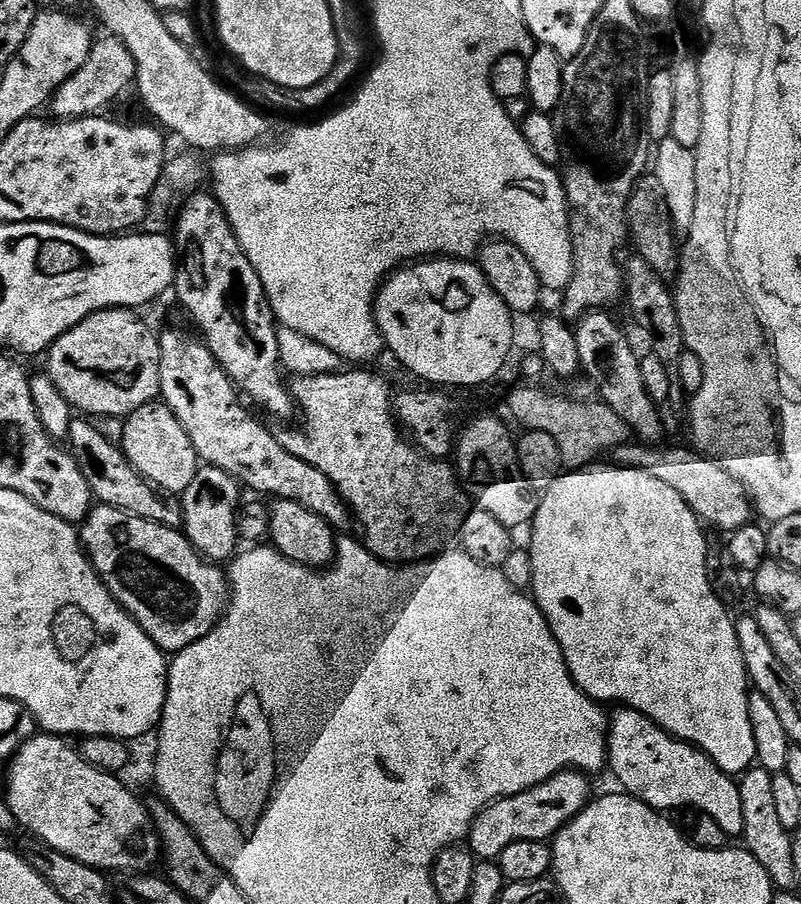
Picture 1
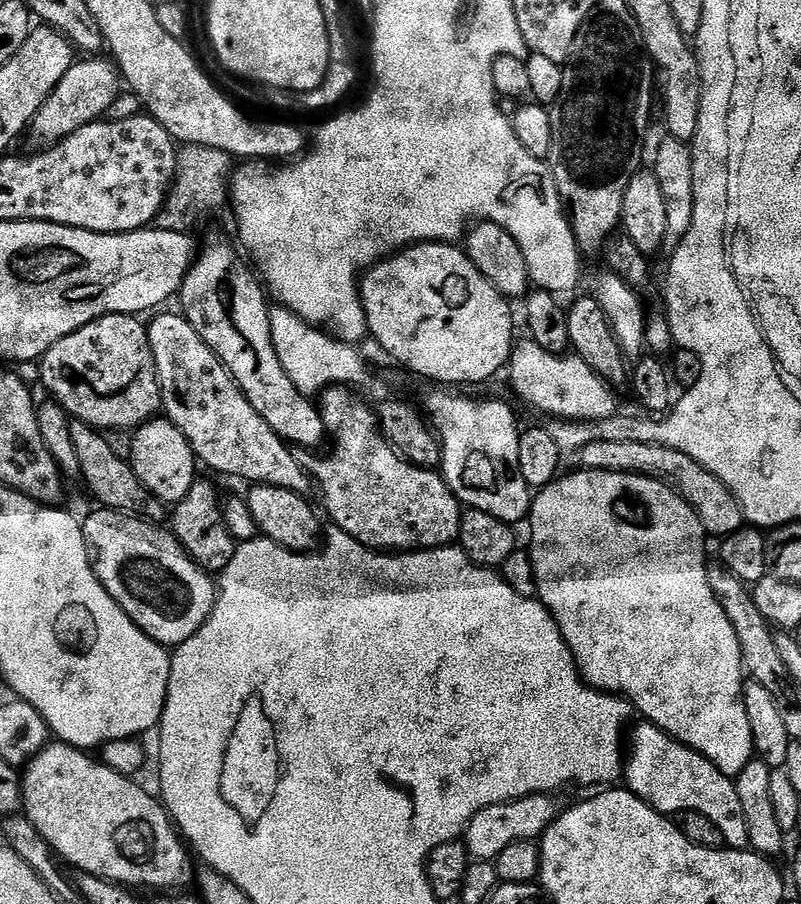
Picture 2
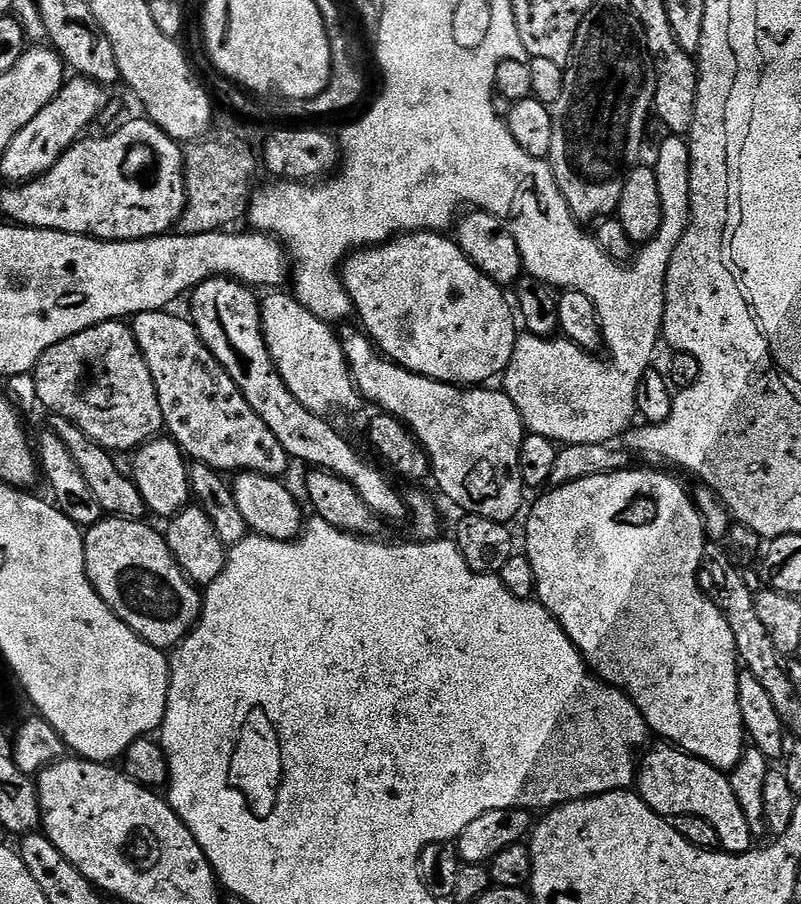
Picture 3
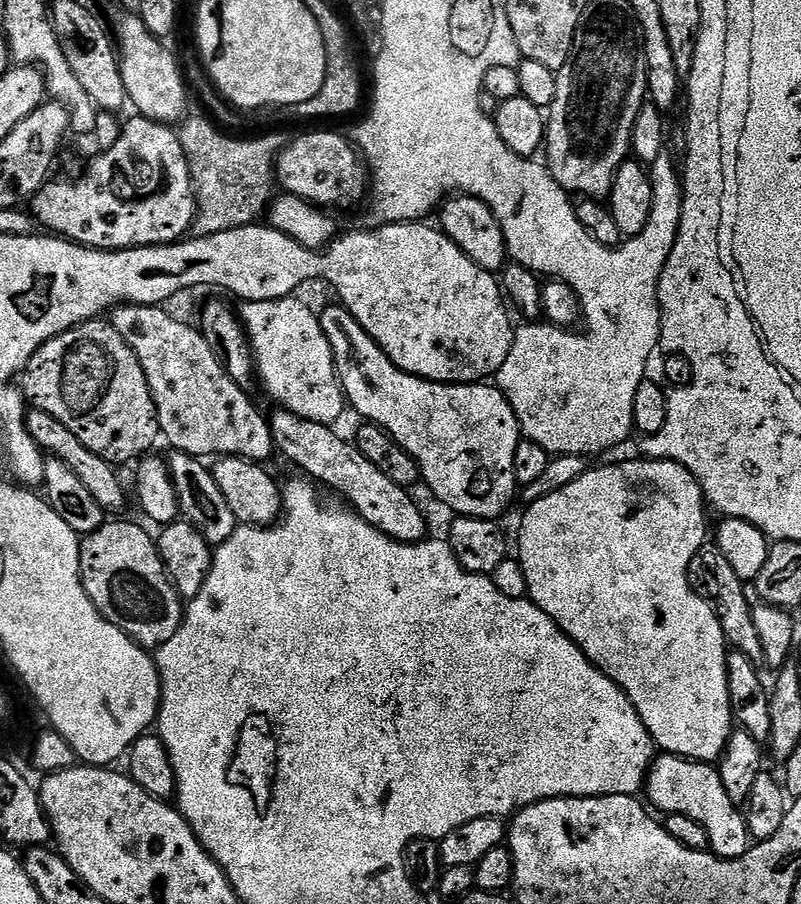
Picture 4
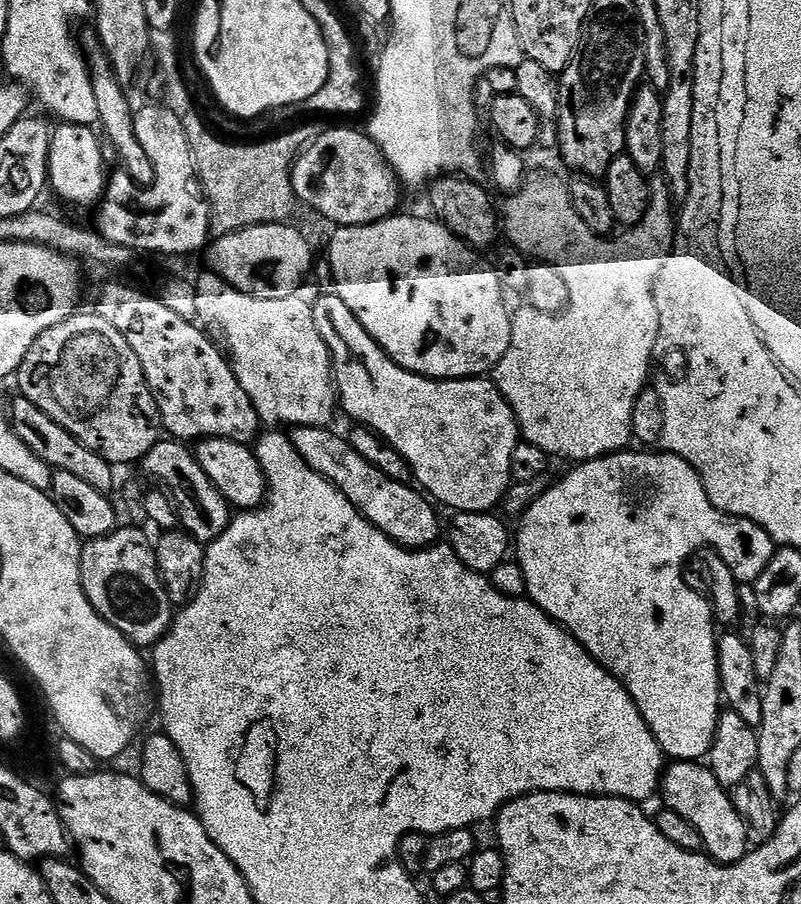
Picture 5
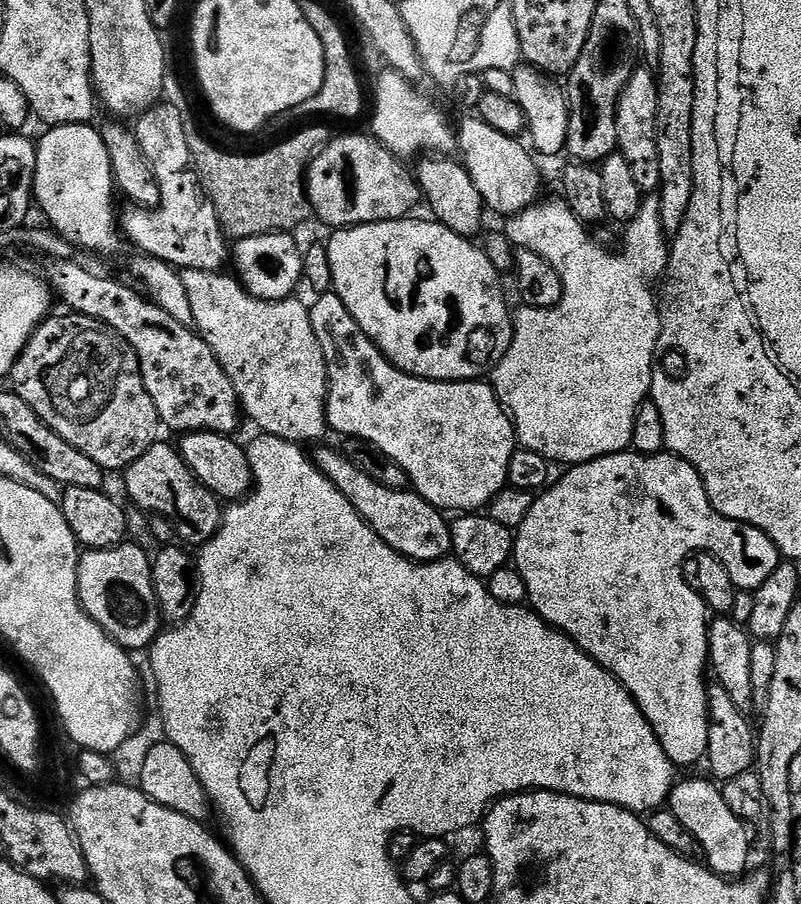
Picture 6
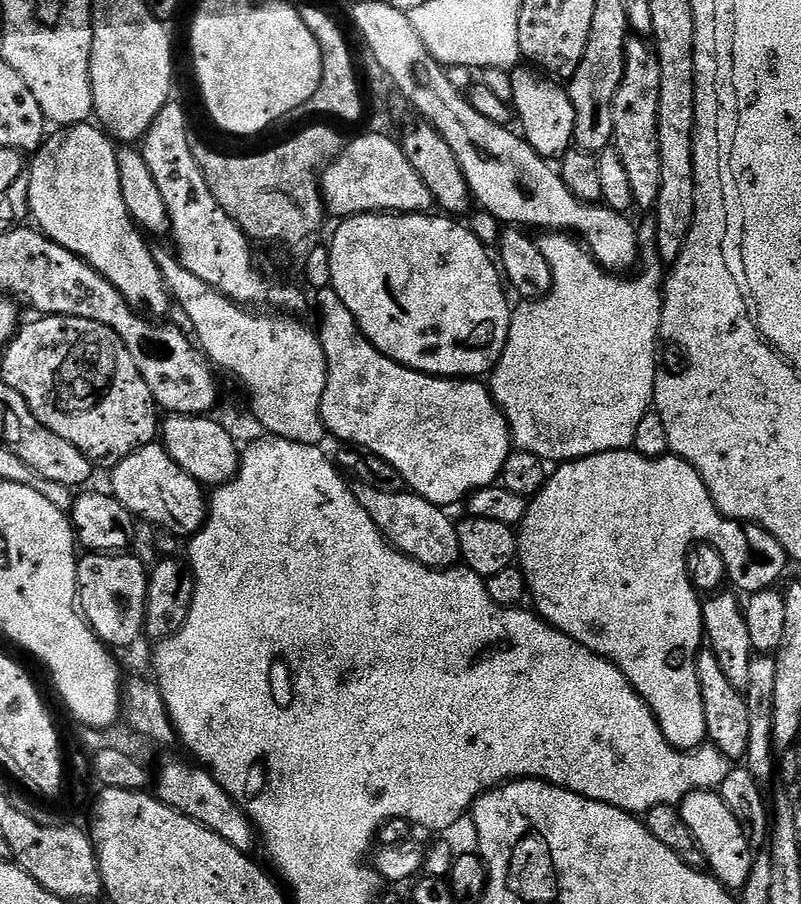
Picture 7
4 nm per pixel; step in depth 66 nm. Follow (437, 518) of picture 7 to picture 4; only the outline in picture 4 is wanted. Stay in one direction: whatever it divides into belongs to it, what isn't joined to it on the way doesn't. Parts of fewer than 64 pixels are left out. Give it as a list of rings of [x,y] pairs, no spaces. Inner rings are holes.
[[[276,410],[276,413],[271,413],[270,423],[275,451],[279,455],[281,452],[294,467],[301,468],[304,471],[301,473],[307,479],[320,486],[325,484],[326,487],[333,488],[338,495],[345,496],[345,498],[340,498],[347,501],[370,526],[374,526],[379,532],[389,536],[390,539],[400,540],[404,544],[419,544],[421,540],[429,535],[428,520],[424,517],[423,510],[416,505],[416,500],[412,497],[413,493],[409,489],[398,486],[398,482],[390,482],[390,478],[386,478],[386,474],[382,474],[382,470],[378,470],[378,466],[374,466],[370,462],[370,458],[366,458],[366,454],[362,454],[356,449],[356,445],[351,439],[343,440],[335,432],[337,430],[335,427],[306,421],[302,417],[285,410]]]

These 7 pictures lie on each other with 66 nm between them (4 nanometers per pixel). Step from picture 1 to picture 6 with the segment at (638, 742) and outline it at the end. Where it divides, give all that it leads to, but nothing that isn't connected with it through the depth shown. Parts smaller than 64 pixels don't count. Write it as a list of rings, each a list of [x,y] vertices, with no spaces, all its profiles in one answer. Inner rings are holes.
[[[684,780],[681,784],[680,781],[673,783],[666,801],[667,811],[672,812],[674,818],[678,818],[678,822],[682,822],[686,830],[690,830],[690,834],[694,834],[707,867],[716,875],[725,878],[743,877],[747,873],[744,871],[748,868],[748,855],[752,852],[752,844],[748,841],[749,825],[740,820],[738,814],[734,814],[734,810],[730,810],[721,785],[708,780]]]

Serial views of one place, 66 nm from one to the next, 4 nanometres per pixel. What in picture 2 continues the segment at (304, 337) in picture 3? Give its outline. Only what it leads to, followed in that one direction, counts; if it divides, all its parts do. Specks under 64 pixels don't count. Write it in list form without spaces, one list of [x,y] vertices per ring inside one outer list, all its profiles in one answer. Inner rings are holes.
[[[276,306],[270,310],[270,314],[271,340],[274,342],[275,353],[287,376],[304,395],[314,396],[323,393],[328,387],[351,386],[365,401],[377,404],[395,397],[398,390],[414,382],[407,369],[393,368],[394,370],[384,370],[381,373],[373,372],[355,345],[348,345],[323,329],[314,328],[288,308]]]

